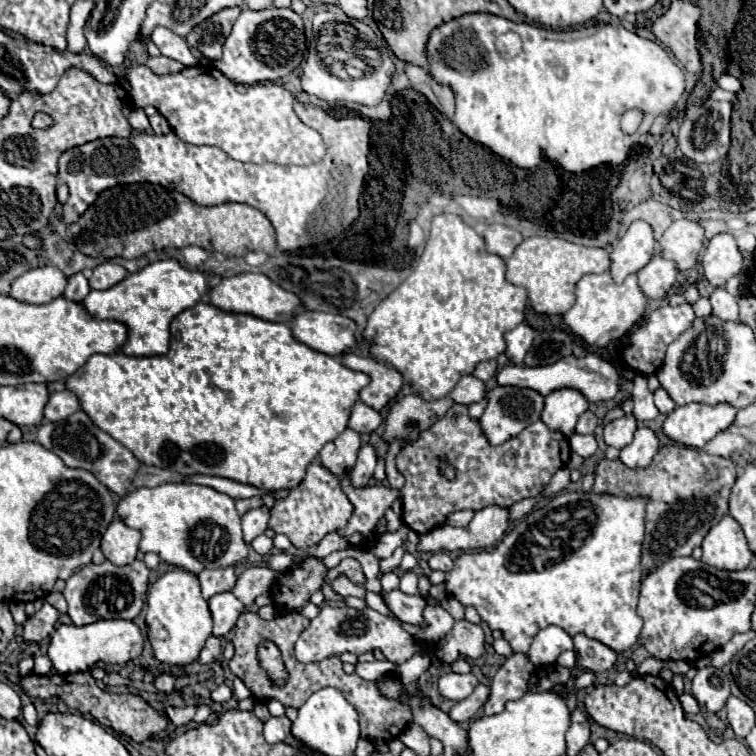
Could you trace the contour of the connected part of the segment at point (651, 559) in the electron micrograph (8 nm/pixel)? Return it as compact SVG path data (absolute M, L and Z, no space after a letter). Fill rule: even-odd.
M669 444L663 446L651 466L643 470L625 468L619 460L601 460L597 466L593 492L647 500L645 540L641 552L641 570L643 576L647 576L673 556L691 556L693 548L703 542L709 528L713 528L713 524L717 524L717 520L721 520L727 512L733 484L735 464L729 458Z

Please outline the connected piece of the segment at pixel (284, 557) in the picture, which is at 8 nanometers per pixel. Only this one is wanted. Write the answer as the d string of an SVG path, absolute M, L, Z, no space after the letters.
M279 552L279 554L271 554L271 556L267 558L267 564L269 564L271 570L285 572L285 568L289 568L289 564L293 564L293 562L297 562L297 560L299 560L299 558L293 558L291 554Z

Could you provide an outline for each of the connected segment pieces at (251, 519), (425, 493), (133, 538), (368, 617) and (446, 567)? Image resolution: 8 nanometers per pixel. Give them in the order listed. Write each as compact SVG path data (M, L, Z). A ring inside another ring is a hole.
M261 506L255 510L249 510L247 514L241 516L241 526L243 526L243 540L249 544L253 538L265 532L269 522L269 508Z
M453 404L429 432L421 432L417 442L397 454L397 470L405 476L401 490L403 522L417 534L425 534L443 524L447 514L457 510L477 512L487 506L509 508L523 498L537 498L551 476L569 462L569 450L567 438L561 432L547 430L541 420L505 444L491 446L479 422L467 416L467 406ZM441 460L455 468L453 480L441 474Z
M121 520L111 522L101 538L101 550L109 562L115 566L125 566L135 560L137 546L139 546L141 534L125 524Z
M327 604L321 606L319 616L311 620L311 626L299 636L295 644L295 656L301 662L319 662L329 656L341 656L343 652L365 654L375 650L381 650L389 662L401 664L417 652L417 644L411 640L411 634L407 634L401 628L397 618L383 616L371 608L363 608L363 610L355 610L347 606L331 608Z
M435 552L435 554L429 558L429 566L431 566L431 570L449 572L449 570L453 568L453 560L451 560L449 554L445 554L445 552Z

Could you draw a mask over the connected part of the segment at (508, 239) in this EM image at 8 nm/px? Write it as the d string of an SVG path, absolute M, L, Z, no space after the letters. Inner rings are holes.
M489 224L481 236L485 240L487 252L497 254L503 260L507 260L523 240L523 236L515 228L509 228L505 224Z

